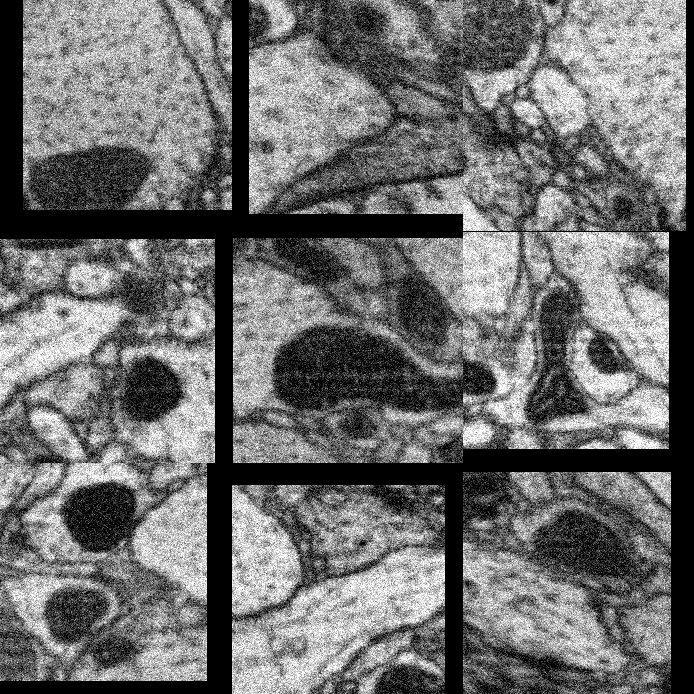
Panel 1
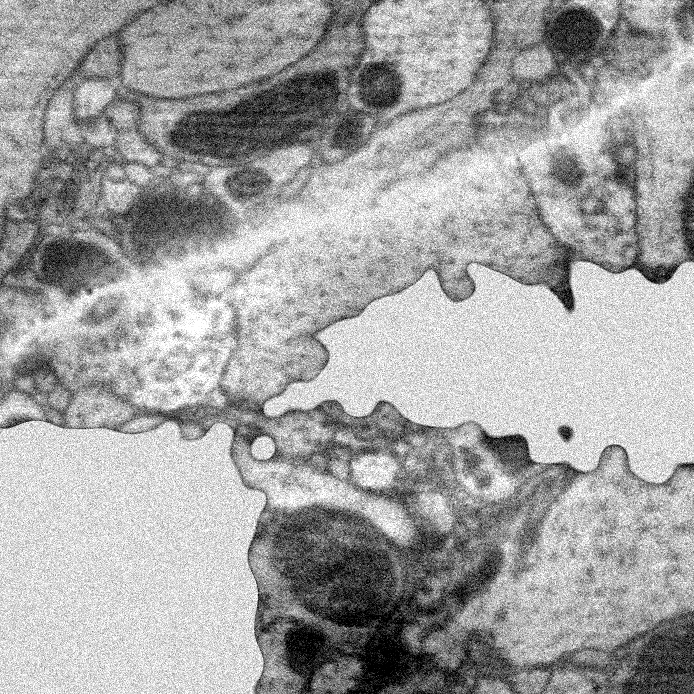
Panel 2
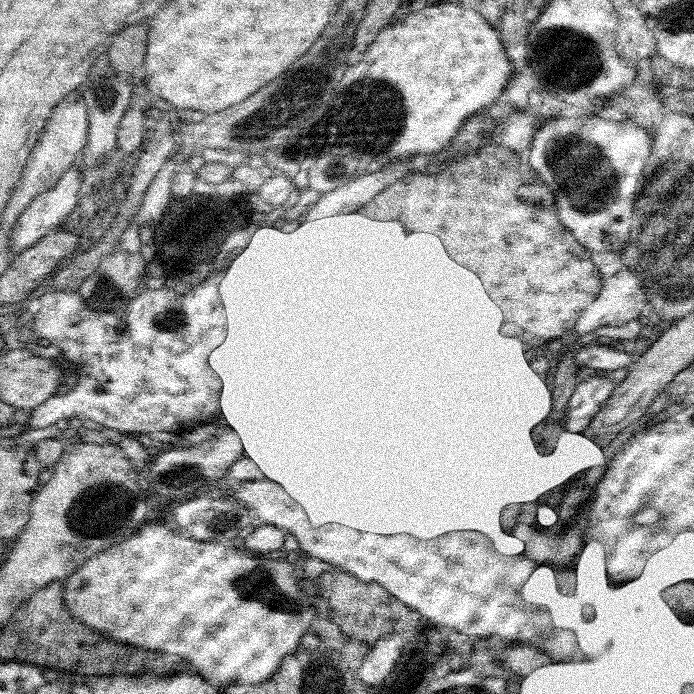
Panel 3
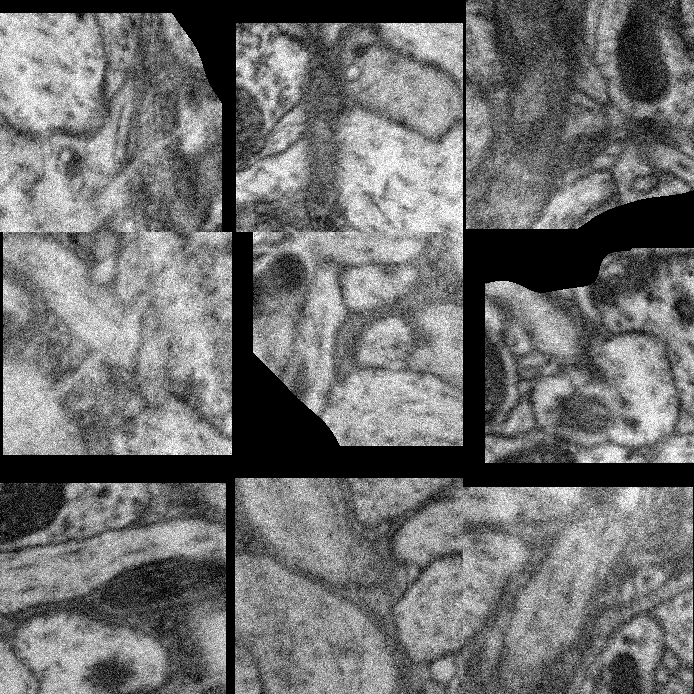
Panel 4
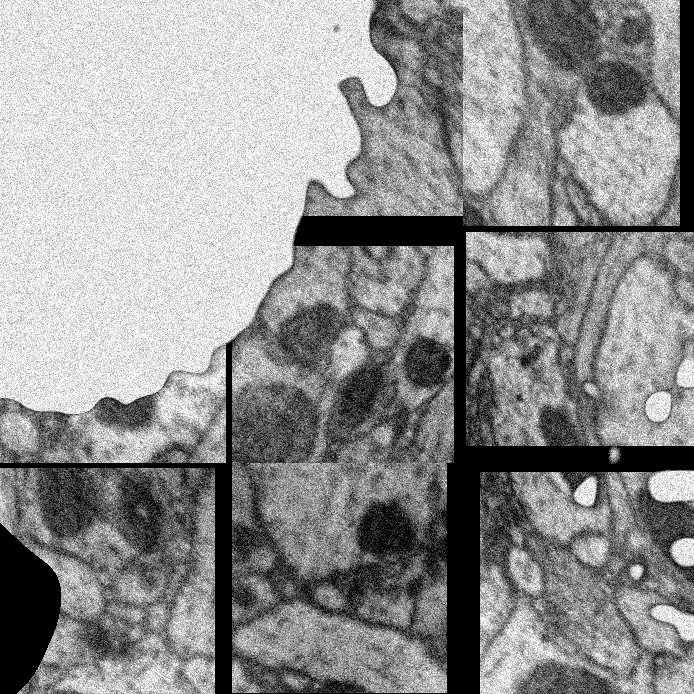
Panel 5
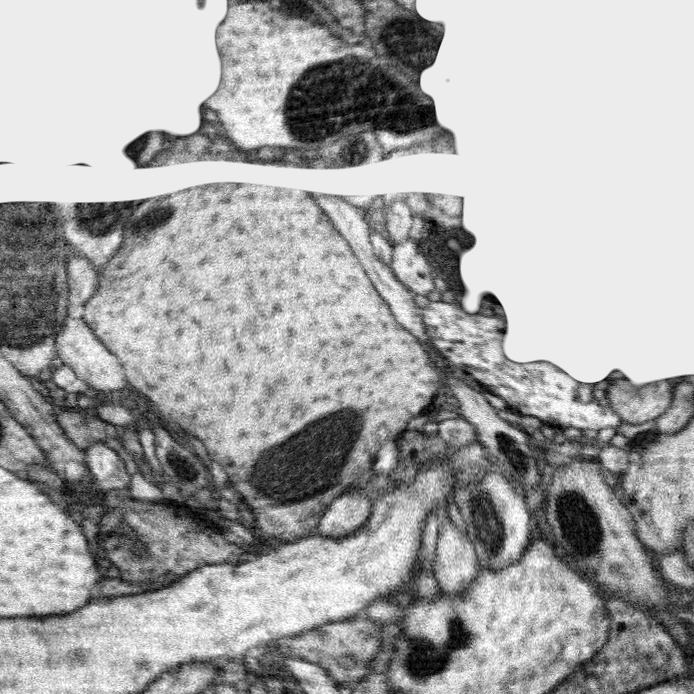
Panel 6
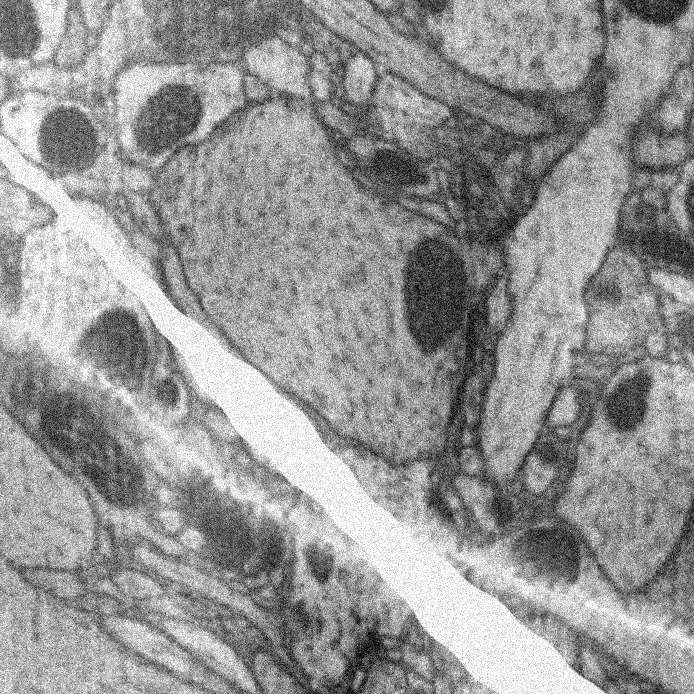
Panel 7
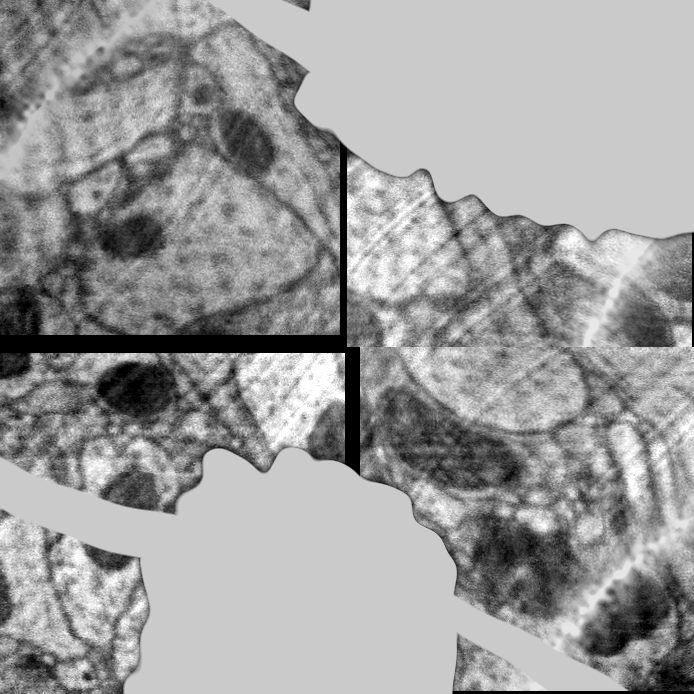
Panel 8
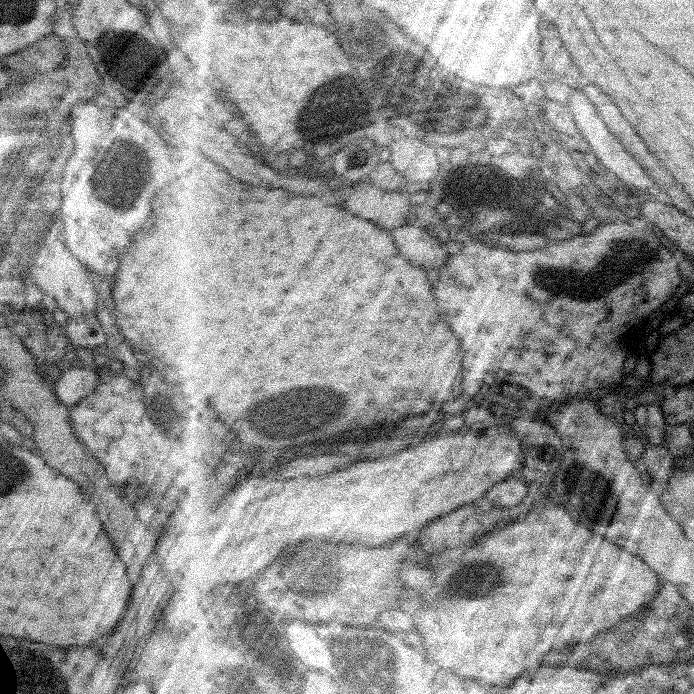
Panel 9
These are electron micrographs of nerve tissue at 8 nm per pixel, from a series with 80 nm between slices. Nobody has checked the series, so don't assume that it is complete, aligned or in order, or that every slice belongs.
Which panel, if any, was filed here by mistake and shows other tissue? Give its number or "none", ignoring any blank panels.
4

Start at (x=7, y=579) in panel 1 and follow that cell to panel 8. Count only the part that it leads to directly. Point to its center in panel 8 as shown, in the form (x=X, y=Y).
(x=130, y=483)

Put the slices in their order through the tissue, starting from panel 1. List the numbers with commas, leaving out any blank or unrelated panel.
1, 6, 3, 7, 9, 8, 5, 2

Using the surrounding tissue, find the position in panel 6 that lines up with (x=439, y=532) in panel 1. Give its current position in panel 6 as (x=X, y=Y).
(x=242, y=553)

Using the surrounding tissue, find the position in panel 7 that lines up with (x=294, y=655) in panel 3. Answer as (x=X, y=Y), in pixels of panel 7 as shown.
(x=693, y=360)

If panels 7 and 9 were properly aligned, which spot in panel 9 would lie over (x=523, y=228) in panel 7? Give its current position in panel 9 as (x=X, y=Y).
(x=227, y=504)

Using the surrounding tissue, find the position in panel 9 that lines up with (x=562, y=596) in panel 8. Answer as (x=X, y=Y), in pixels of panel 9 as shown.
(x=550, y=228)

